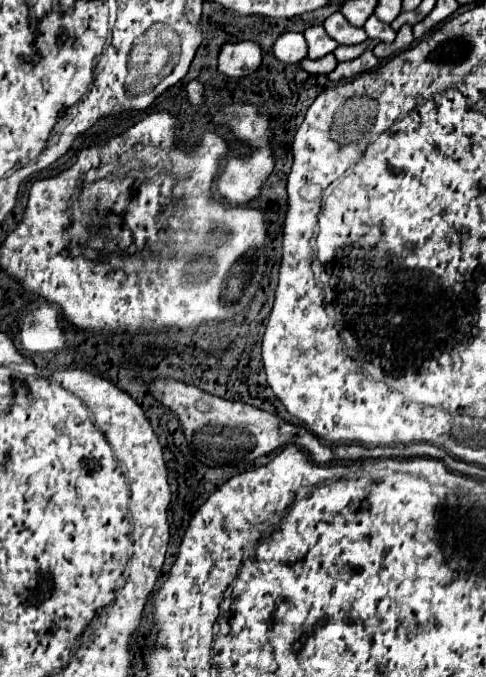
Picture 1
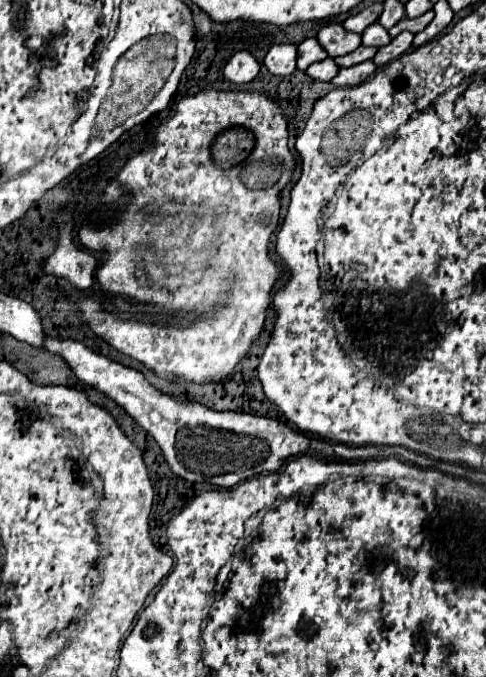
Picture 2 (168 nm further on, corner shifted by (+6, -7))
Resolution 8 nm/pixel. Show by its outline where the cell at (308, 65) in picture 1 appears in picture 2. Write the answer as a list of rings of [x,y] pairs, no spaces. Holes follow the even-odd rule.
[[[327,57],[327,59],[319,61],[319,63],[313,63],[305,73],[309,77],[317,79],[317,81],[331,81],[333,75],[337,75],[337,71],[339,71],[339,67],[335,65],[335,61],[331,57]]]

